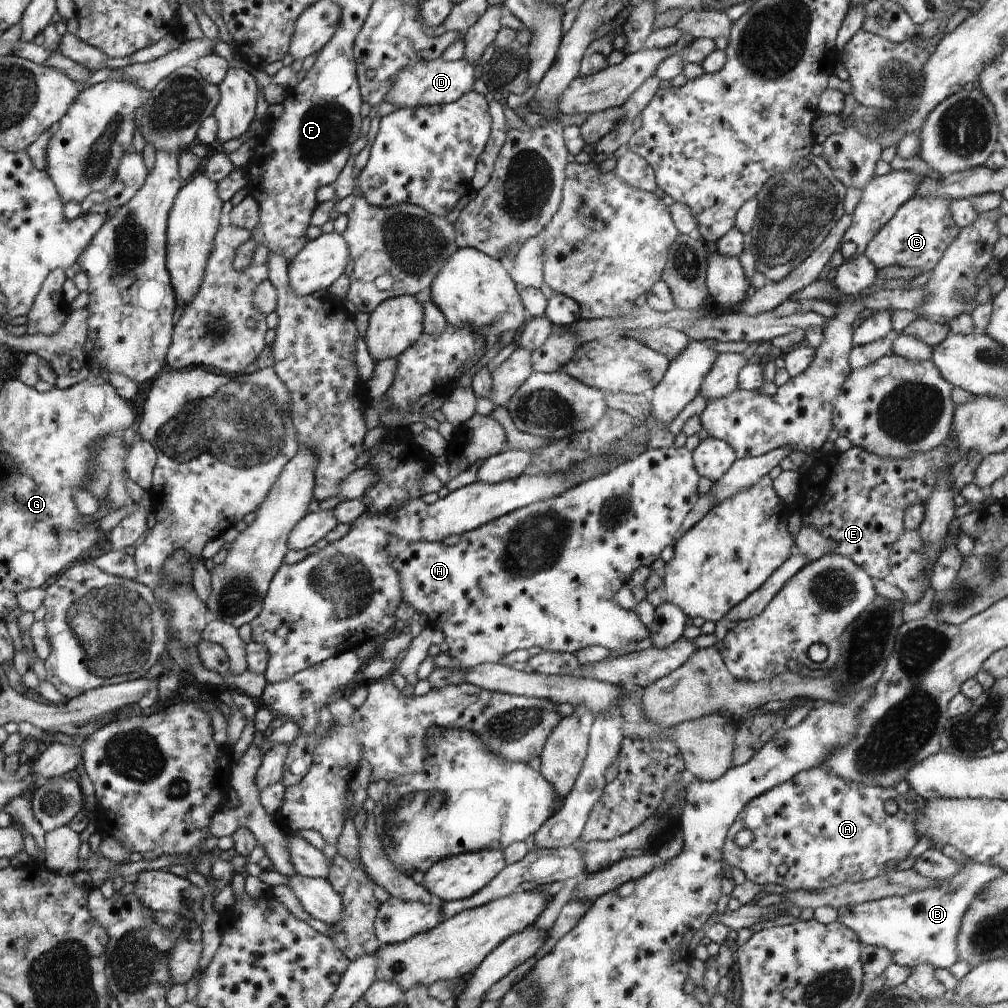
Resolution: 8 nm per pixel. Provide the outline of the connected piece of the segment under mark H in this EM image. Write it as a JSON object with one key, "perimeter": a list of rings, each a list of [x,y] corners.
{"perimeter":[[[649,448],[644,453],[634,455],[624,463],[617,465],[612,471],[601,474],[588,481],[577,482],[572,488],[553,499],[538,501],[526,507],[518,508],[493,523],[484,524],[473,532],[464,532],[459,542],[454,546],[438,542],[409,542],[393,538],[389,541],[388,554],[390,564],[401,574],[402,589],[405,594],[405,602],[410,604],[416,613],[424,613],[428,616],[429,625],[439,629],[445,637],[446,644],[450,647],[447,654],[454,658],[454,662],[460,666],[460,670],[446,670],[446,668],[434,668],[428,680],[433,688],[444,688],[448,684],[462,684],[464,672],[472,670],[478,664],[500,663],[502,658],[518,649],[530,649],[532,646],[540,646],[542,651],[560,653],[575,653],[582,648],[592,645],[602,646],[608,651],[620,650],[622,646],[630,642],[640,642],[649,637],[649,631],[640,621],[635,611],[626,611],[614,602],[614,594],[628,584],[629,579],[638,567],[650,567],[661,558],[661,552],[666,546],[674,547],[680,537],[678,532],[682,522],[698,502],[698,482],[700,476],[693,464],[692,452],[688,448]]]}

